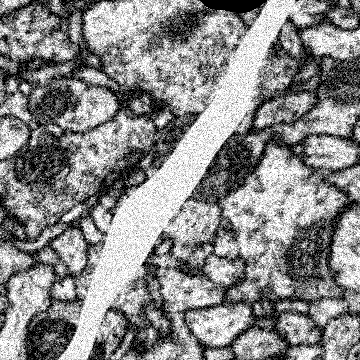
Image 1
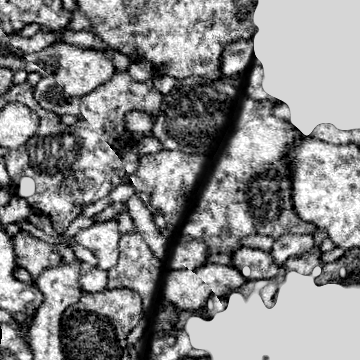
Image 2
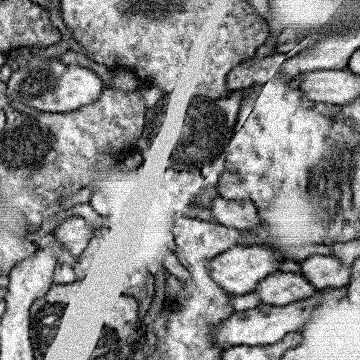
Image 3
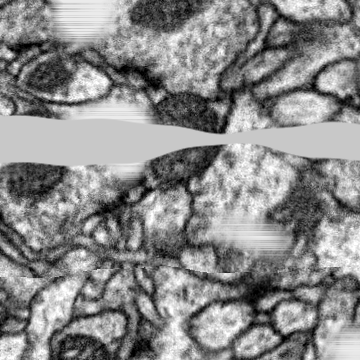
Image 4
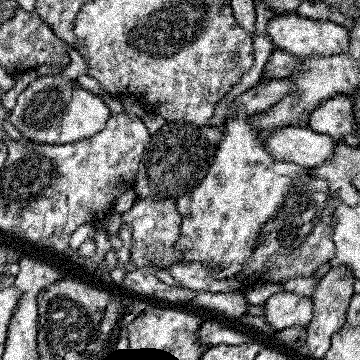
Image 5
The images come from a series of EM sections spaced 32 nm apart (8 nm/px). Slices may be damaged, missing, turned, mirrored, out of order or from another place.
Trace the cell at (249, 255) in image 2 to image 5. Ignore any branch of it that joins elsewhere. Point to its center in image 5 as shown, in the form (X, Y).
(283, 310)

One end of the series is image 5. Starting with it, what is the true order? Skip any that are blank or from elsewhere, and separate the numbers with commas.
5, 4, 3, 1, 2

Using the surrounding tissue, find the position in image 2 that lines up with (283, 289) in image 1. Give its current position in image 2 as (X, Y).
(243, 226)

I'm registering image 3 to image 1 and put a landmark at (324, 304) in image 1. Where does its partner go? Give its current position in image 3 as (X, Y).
(350, 246)

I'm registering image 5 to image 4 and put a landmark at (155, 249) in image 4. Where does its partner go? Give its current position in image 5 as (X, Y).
(144, 260)

